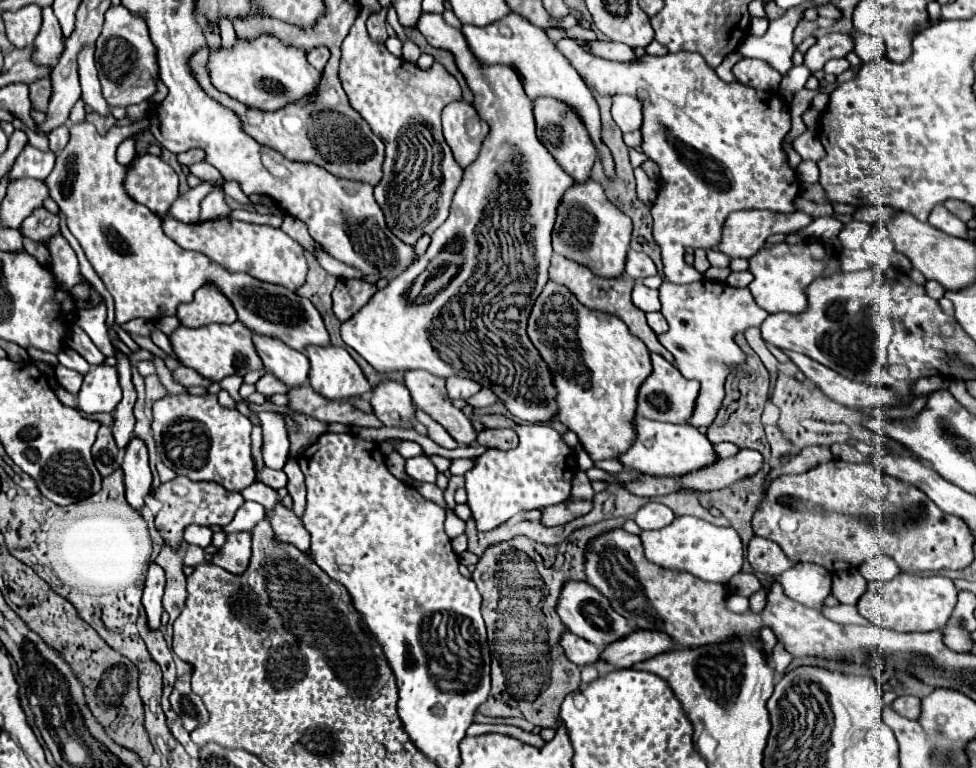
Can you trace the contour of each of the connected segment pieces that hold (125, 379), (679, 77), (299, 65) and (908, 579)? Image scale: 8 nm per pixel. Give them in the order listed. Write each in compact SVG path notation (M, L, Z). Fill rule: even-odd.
M116 353L116 359L118 359L118 375L120 375L120 387L124 391L124 397L118 405L118 409L114 409L114 425L112 425L112 433L114 433L114 439L116 439L116 445L120 451L124 451L124 447L128 445L130 437L132 437L132 429L134 429L134 413L132 413L132 407L134 407L134 401L136 401L136 389L132 385L132 379L130 379L130 361L124 353Z
M562 39L558 41L558 49L566 55L566 59L574 65L574 69L582 75L582 79L586 81L586 85L594 87L600 95L620 95L620 93L628 93L628 95L634 95L642 101L644 105L644 129L642 135L644 135L644 143L642 143L642 149L644 153L654 161L658 163L660 167L660 191L658 191L658 199L656 199L656 205L652 205L652 217L654 217L654 239L658 243L658 247L662 249L662 263L664 263L664 273L666 273L666 279L670 283L674 284L690 284L692 282L701 281L704 277L694 269L694 267L684 264L684 251L686 247L716 247L718 241L722 239L722 225L726 221L726 217L732 213L732 211L740 211L740 209L768 209L768 211L774 211L774 213L792 213L796 211L796 197L800 195L802 187L800 187L800 181L796 179L796 173L794 169L790 169L790 163L788 163L788 157L786 153L782 151L782 141L786 137L786 133L790 131L790 113L784 109L782 101L778 95L770 93L770 91L756 91L752 87L746 87L742 83L724 83L716 71L712 67L708 67L706 61L702 61L702 57L698 53L668 53L664 57L650 57L650 55L644 55L640 57L638 61L630 61L630 63L616 63L616 61L606 61L606 59L600 59L588 51L584 51L576 41L572 39Z
M260 33L256 39L238 37L230 49L224 49L222 45L220 49L210 49L206 67L210 81L218 91L262 111L276 111L288 103L308 97L320 81L320 71L306 61L306 51L268 33Z
M898 573L890 583L868 583L864 595L860 597L856 609L862 617L866 617L870 623L892 629L898 633L910 633L910 631L936 631L946 625L950 619L958 589L952 579L930 575L930 577L918 577L908 573Z

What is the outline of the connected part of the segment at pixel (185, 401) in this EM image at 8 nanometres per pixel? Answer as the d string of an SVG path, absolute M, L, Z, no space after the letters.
M166 395L152 405L152 437L156 441L158 455L166 467L170 467L176 475L186 475L192 481L214 481L228 491L240 491L254 483L254 459L250 455L250 431L252 423L236 409L220 407L216 395Z

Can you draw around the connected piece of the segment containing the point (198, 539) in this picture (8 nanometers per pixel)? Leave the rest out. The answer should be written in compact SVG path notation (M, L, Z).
M188 525L186 533L184 533L184 541L190 545L198 545L198 547L208 547L212 543L212 531L208 527L200 527L200 525Z

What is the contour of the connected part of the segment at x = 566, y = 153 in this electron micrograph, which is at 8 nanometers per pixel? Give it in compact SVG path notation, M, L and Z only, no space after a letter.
M538 97L534 101L534 117L538 127L538 139L542 141L542 145L554 155L560 167L574 181L586 181L590 177L590 169L598 157L598 151L594 149L594 143L590 141L590 135L586 133L582 119L574 113L574 109L570 109L570 105L562 105L562 101L554 101L552 97Z

